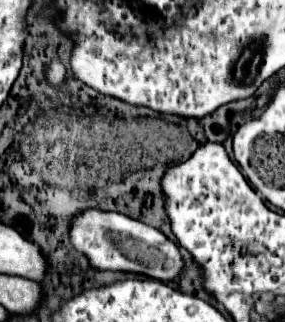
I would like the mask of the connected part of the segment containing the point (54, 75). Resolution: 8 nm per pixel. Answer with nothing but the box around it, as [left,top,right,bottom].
[46,62,66,86]

